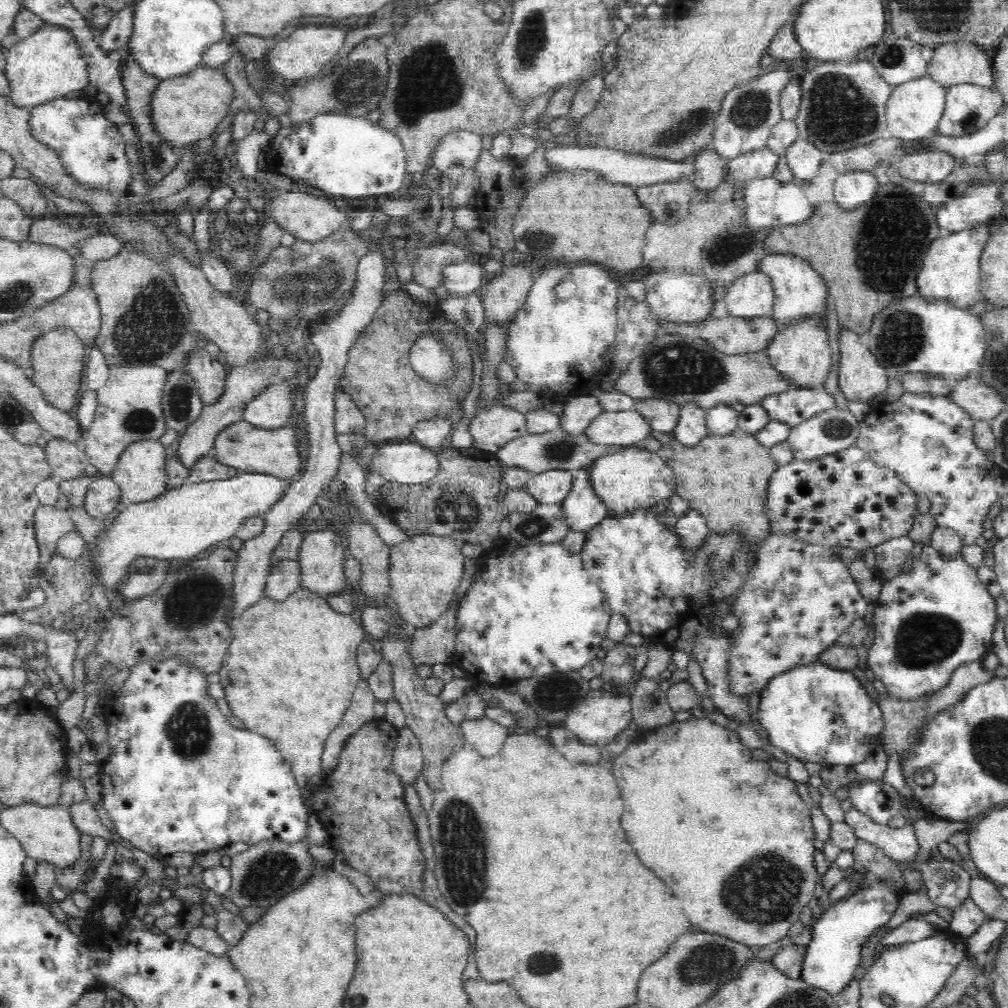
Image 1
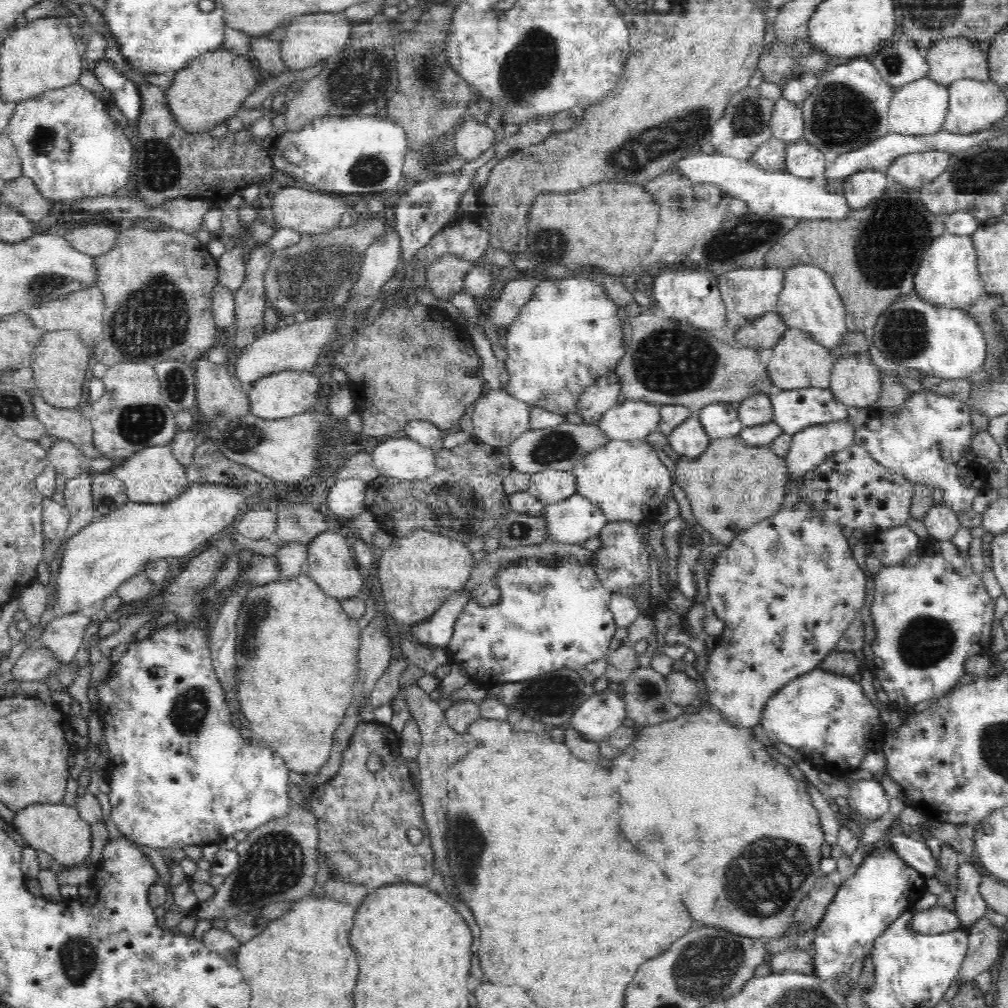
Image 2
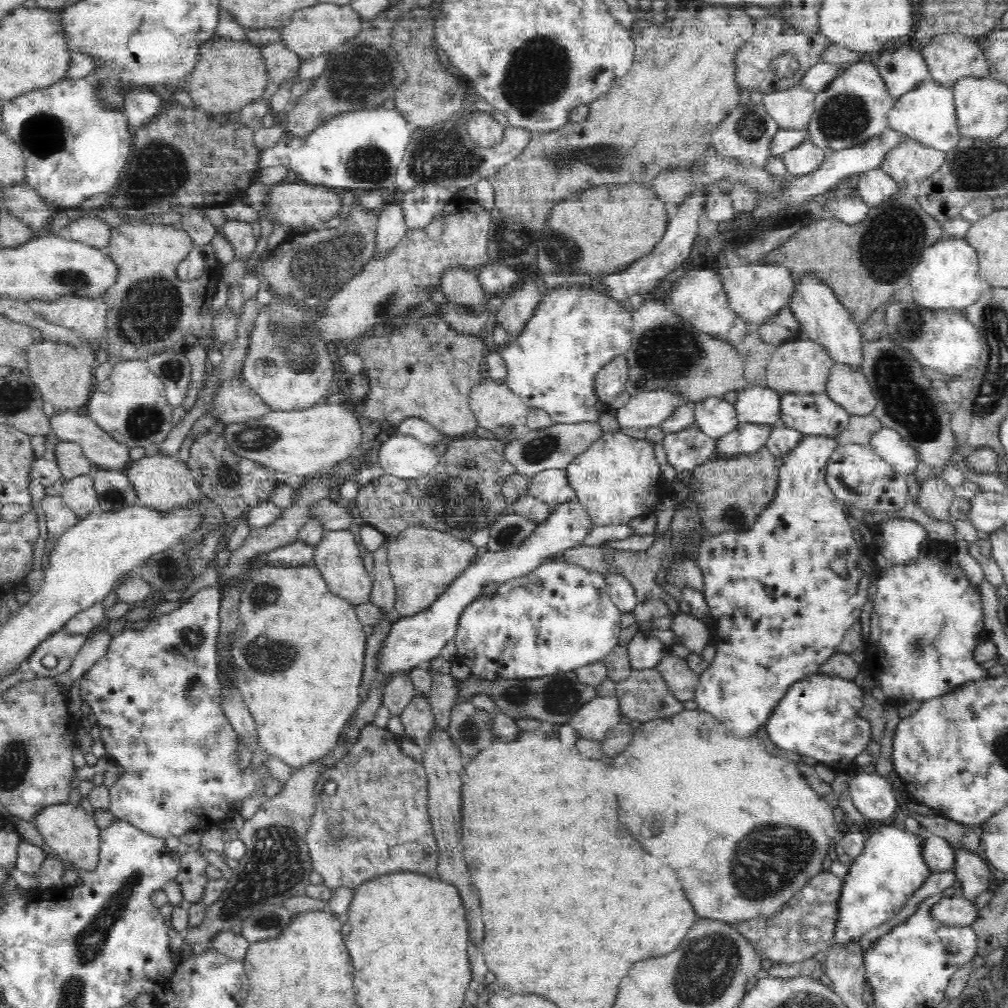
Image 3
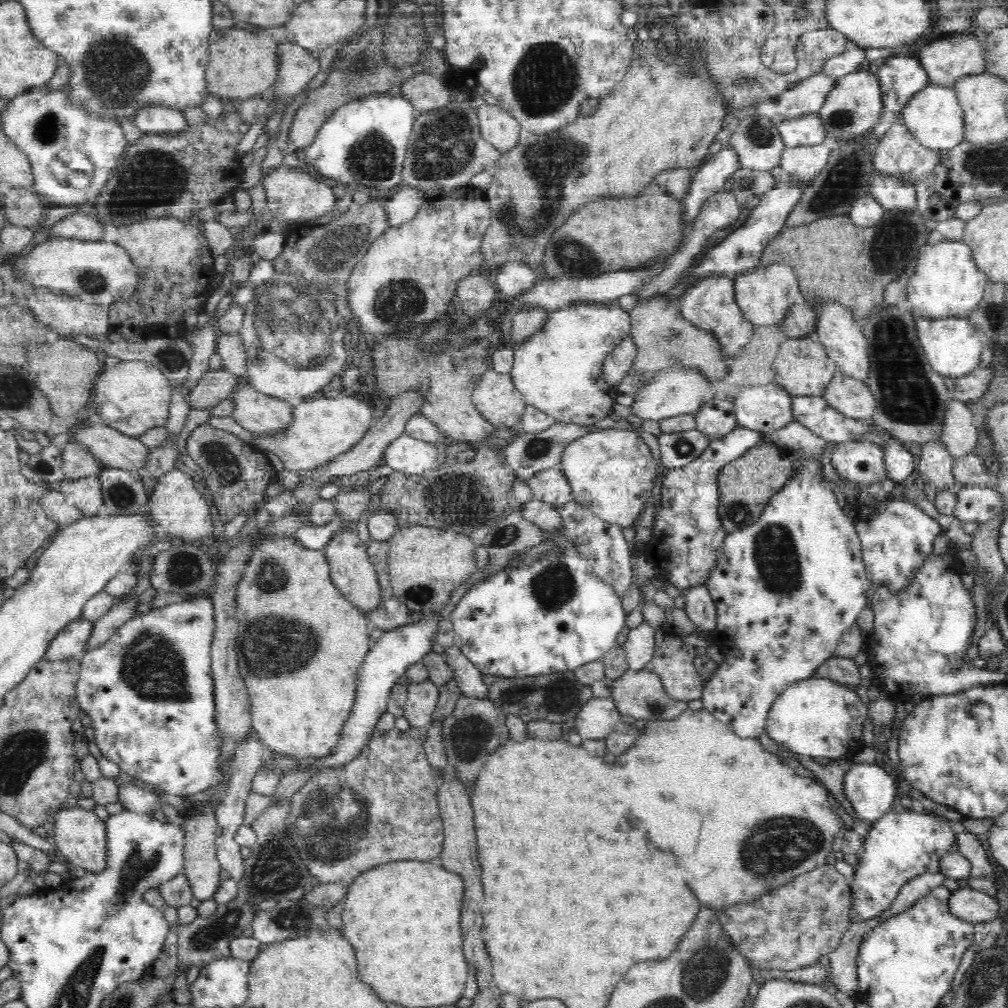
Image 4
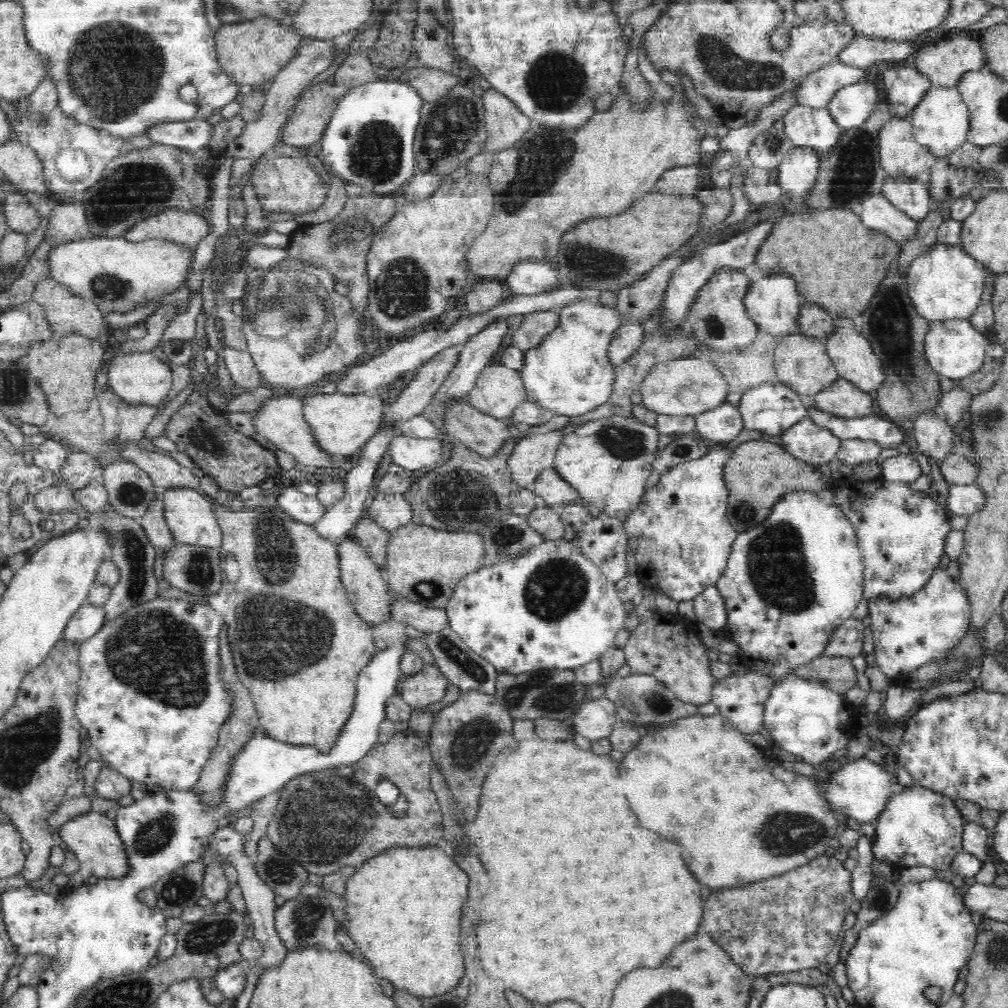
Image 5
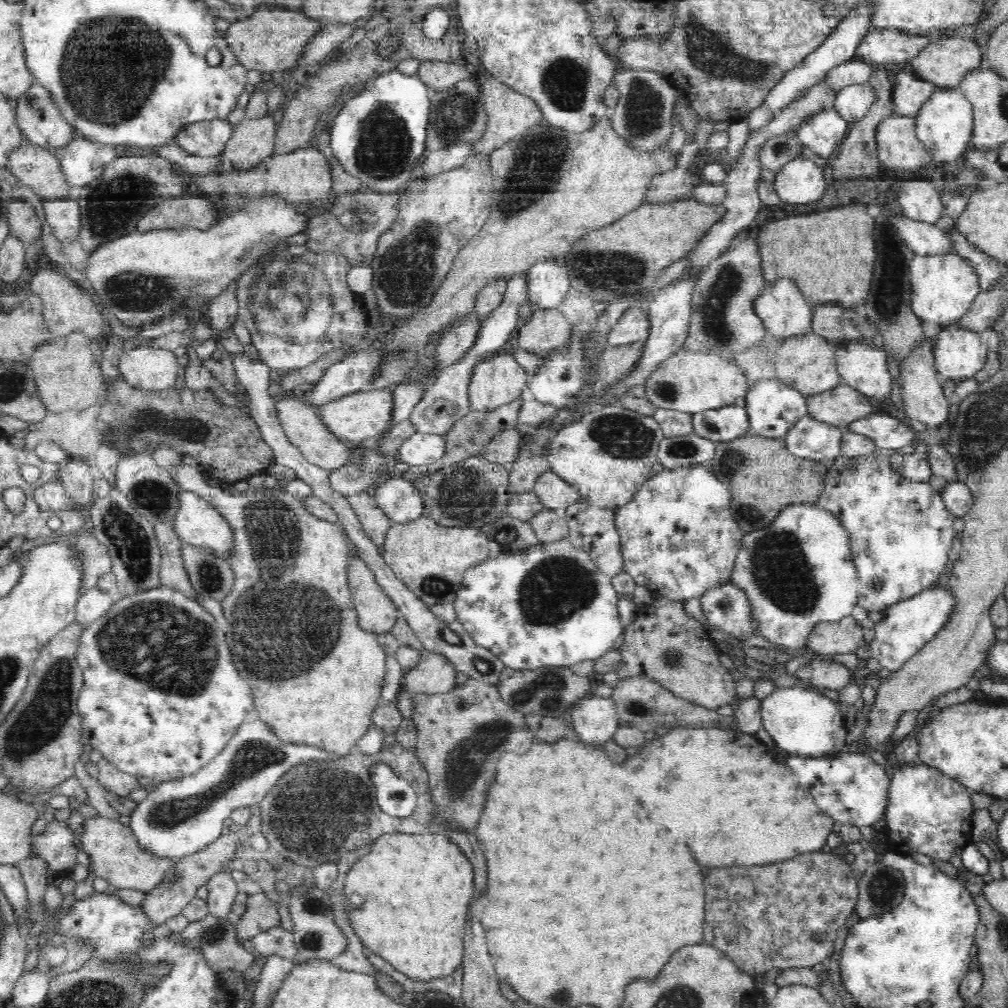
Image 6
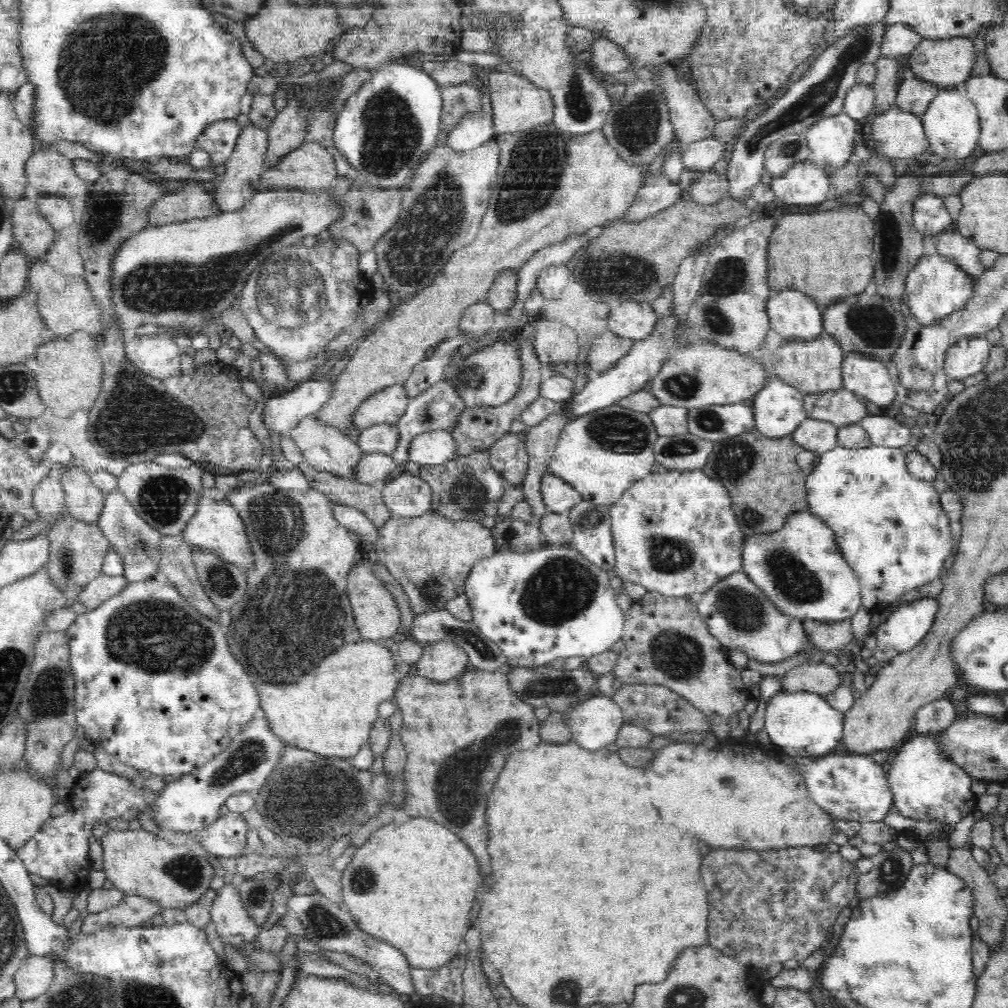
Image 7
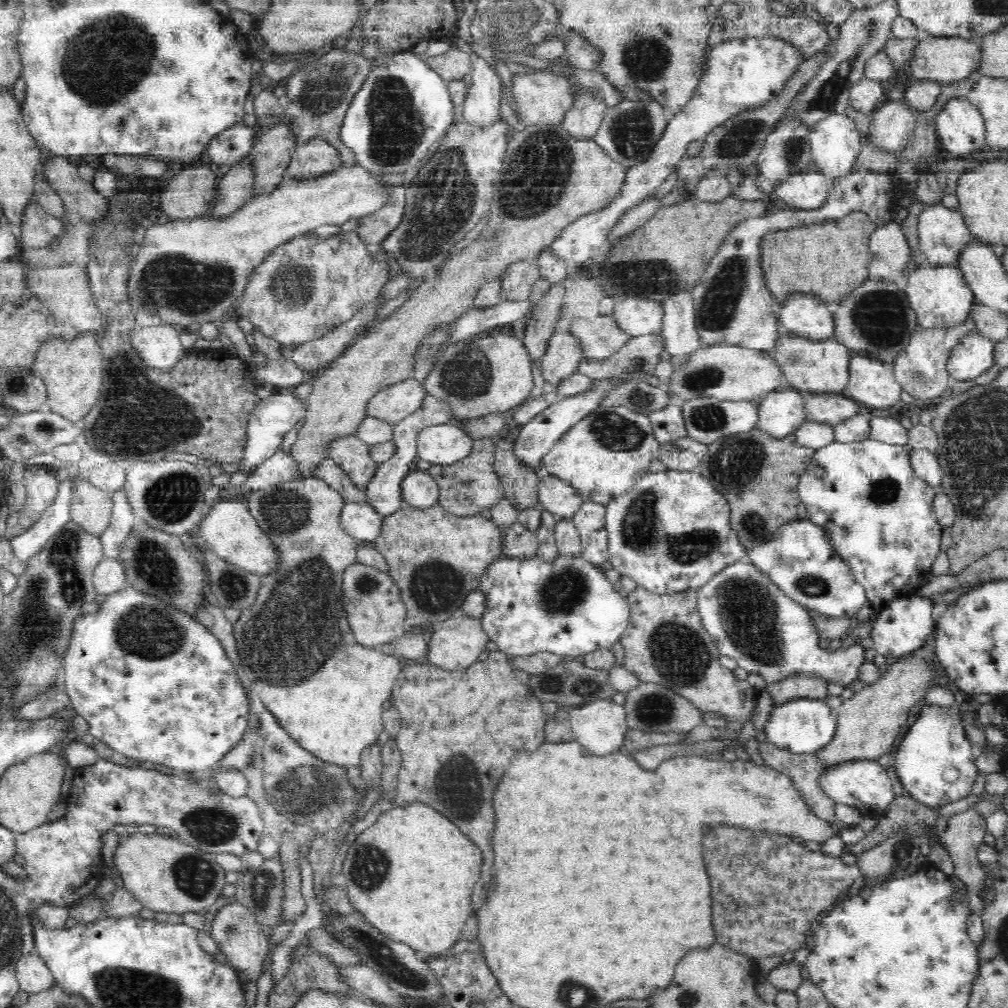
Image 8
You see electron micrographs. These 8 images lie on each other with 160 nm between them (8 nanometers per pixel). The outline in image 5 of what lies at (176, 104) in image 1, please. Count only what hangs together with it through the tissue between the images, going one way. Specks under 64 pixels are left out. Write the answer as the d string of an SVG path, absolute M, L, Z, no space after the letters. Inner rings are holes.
M258 18L258 20L242 22L242 24L224 24L216 32L217 61L220 63L221 70L236 84L248 84L253 88L264 84L267 80L272 80L296 56L302 39L304 36L301 36L297 30L294 32L292 26L282 26L278 20L270 20L270 18Z

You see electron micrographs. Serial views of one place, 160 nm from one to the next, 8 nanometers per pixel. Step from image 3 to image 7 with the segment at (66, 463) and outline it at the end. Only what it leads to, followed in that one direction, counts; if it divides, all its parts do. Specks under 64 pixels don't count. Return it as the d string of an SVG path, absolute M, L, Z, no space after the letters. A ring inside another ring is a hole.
M82 467L58 470L65 505L71 516L87 523L96 524L105 503L105 495L96 487Z

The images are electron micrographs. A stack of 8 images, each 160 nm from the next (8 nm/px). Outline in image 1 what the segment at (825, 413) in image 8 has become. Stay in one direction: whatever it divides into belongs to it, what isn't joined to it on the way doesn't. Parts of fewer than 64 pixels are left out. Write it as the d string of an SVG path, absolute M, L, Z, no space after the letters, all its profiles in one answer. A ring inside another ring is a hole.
M841 329L838 336L838 384L848 401L871 402L887 387L886 369L858 333Z

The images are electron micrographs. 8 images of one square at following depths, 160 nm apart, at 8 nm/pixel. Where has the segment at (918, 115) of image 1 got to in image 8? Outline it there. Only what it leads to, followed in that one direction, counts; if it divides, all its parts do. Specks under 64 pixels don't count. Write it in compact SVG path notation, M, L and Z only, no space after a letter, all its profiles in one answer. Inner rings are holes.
M966 96L941 102L940 107L935 126L946 151L962 156L986 148L986 128L982 113Z

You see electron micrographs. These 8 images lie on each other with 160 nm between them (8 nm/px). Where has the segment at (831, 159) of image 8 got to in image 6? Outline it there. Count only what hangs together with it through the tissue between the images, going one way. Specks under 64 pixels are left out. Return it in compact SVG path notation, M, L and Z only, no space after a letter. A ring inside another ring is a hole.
M834 108L810 115L798 125L797 140L807 152L825 159L839 146L849 132L848 121L844 120Z

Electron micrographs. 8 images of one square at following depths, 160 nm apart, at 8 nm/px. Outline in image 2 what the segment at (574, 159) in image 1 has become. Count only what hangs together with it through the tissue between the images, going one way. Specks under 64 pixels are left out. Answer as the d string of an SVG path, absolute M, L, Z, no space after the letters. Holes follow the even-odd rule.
M698 151L676 162L672 171L688 178L693 183L713 182L720 191L730 197L744 201L749 213L760 216L783 216L784 218L841 219L851 212L844 194L839 188L828 187L821 176L815 179L802 179L783 170L762 170L749 160L737 160L718 151L703 154Z

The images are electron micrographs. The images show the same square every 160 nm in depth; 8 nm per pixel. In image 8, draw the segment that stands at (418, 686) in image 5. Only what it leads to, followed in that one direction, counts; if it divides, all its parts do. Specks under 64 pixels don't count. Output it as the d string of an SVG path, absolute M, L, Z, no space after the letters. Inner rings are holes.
M463 615L436 624L434 632L428 635L427 639L429 644L428 653L424 655L422 660L442 669L468 668L468 666L478 661L478 656L486 650L485 646L490 642L490 638L482 629L482 620Z

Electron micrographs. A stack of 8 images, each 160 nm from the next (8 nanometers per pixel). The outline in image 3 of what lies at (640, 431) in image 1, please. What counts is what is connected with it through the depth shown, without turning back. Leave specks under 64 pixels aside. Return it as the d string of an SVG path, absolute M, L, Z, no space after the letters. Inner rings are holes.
M650 390L631 396L628 403L615 411L619 426L645 430L650 426L661 426L661 423L676 410L678 405L688 404L687 400L671 390Z

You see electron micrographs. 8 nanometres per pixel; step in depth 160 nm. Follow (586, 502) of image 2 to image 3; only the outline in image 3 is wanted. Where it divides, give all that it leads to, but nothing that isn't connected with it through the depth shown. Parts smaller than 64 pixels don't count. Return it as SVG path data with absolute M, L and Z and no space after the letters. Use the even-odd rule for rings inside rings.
M578 500L558 503L552 506L549 517L539 522L534 532L520 546L500 552L488 550L456 580L453 580L444 594L441 594L425 612L398 618L394 622L382 651L378 653L379 676L376 686L384 684L384 678L389 678L392 673L410 672L422 661L430 661L438 657L445 645L455 638L462 612L470 602L481 596L483 588L488 583L503 583L529 573L539 564L555 558L556 554L563 550L582 544L594 527L595 524L588 516L586 507Z

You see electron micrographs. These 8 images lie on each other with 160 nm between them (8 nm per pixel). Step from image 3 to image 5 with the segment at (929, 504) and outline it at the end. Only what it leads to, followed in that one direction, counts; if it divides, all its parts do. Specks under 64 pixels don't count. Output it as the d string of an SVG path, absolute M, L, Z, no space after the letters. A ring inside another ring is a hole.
M939 407L934 413L920 413L914 420L913 432L918 444L917 450L926 456L933 456L938 465L942 464L944 456L952 454L954 431L945 421Z

